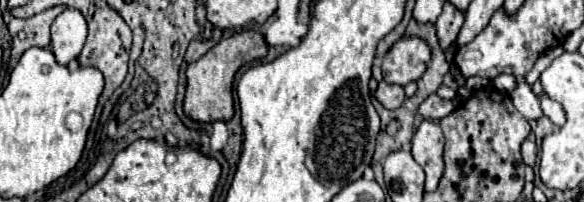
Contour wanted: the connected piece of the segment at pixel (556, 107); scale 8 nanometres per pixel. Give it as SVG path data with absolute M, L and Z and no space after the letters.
M541 94L539 96L539 104L541 104L541 110L543 114L557 126L563 126L563 120L565 120L565 112L563 112L563 106L555 100L551 100L547 94Z

